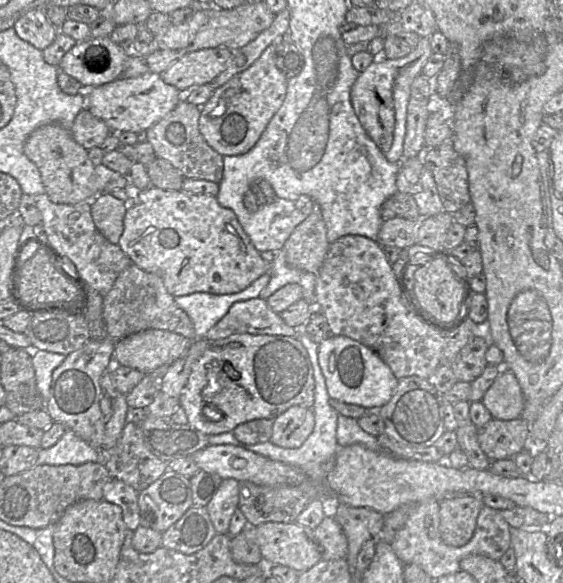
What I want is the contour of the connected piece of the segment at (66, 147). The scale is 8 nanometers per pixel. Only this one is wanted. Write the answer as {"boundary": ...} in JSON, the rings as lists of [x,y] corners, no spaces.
{"boundary":[[[47,124],[34,130],[24,144],[25,155],[38,167],[46,194],[59,204],[74,205],[85,200],[92,200],[98,195],[98,181],[95,166],[89,159],[88,150],[78,144],[72,133],[59,124]]]}

